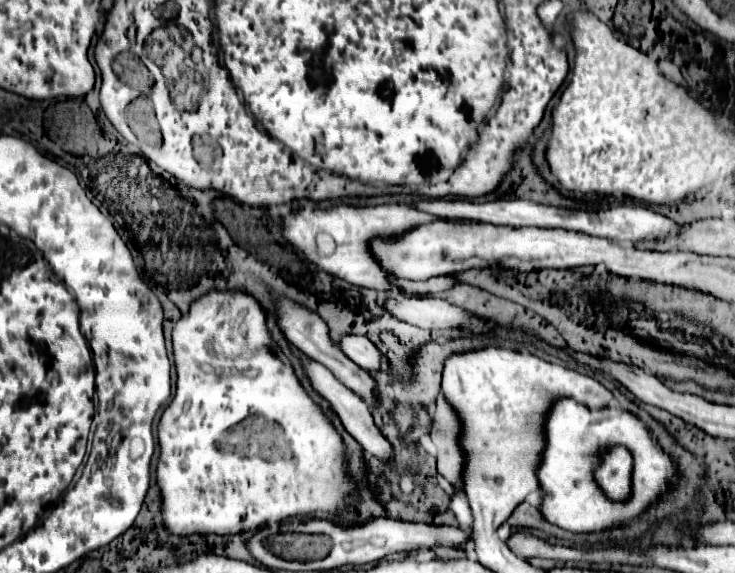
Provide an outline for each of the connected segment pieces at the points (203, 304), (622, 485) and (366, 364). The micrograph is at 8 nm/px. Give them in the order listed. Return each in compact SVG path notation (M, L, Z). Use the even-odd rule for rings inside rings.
M210 292L208 296L202 296L190 306L190 312L180 318L180 322L174 326L174 360L178 370L178 382L176 382L176 394L174 400L168 404L168 408L162 414L160 426L158 426L158 438L160 438L160 460L158 460L158 486L162 490L162 516L164 524L172 534L178 536L190 536L190 534L238 534L244 530L252 530L262 526L264 522L280 522L286 516L292 514L306 514L312 512L317 515L336 512L349 506L347 497L359 488L353 480L344 472L343 468L343 442L338 432L330 426L330 420L322 414L322 410L312 404L312 400L304 394L304 388L300 388L298 378L292 376L292 366L284 354L272 352L272 340L266 330L266 316L260 308L260 304L242 292Z
M612 446L598 454L594 480L612 502L626 502L632 494L632 454L624 446Z
M346 334L338 342L338 348L360 368L364 370L380 370L382 362L386 356L366 338L366 336L356 336L356 334Z

